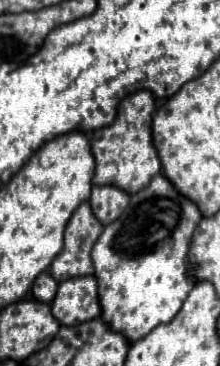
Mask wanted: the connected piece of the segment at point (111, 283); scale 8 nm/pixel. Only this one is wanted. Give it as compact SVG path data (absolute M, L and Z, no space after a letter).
M158 173L150 185L130 197L130 205L122 213L120 219L110 223L102 235L98 237L94 249L92 249L92 265L96 283L100 287L100 307L102 315L100 319L116 333L122 333L128 343L136 343L138 339L146 337L154 327L162 323L170 323L174 315L180 311L184 299L194 287L194 281L188 277L188 249L190 239L200 223L202 215L198 207L182 197L172 183Z

